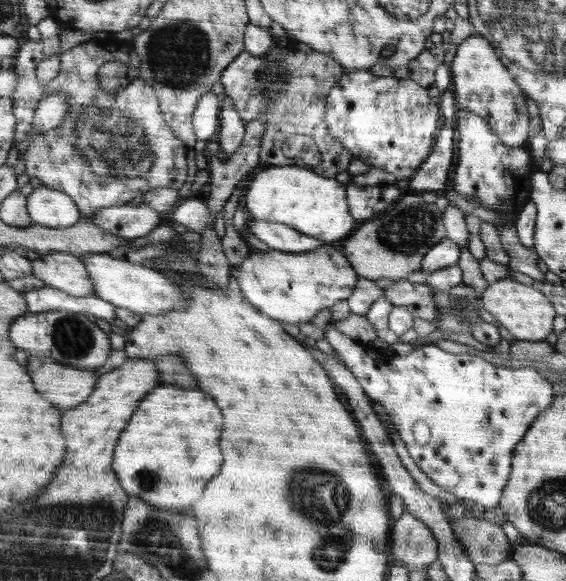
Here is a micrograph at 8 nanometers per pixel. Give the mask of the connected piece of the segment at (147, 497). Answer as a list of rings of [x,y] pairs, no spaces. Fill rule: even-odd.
[[[162,386],[154,390],[154,394],[142,402],[142,410],[130,418],[130,426],[126,428],[126,434],[122,434],[122,442],[118,442],[114,470],[120,472],[118,478],[122,478],[121,486],[126,486],[130,495],[138,496],[154,507],[174,513],[190,512],[188,506],[196,504],[208,480],[220,472],[222,452],[218,442],[224,428],[222,422],[222,410],[200,390],[182,390],[182,394],[180,388],[174,386]]]

